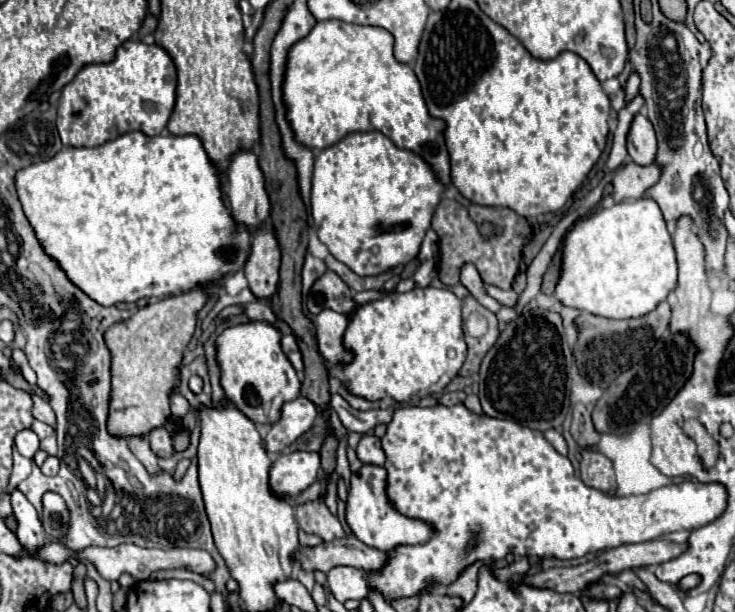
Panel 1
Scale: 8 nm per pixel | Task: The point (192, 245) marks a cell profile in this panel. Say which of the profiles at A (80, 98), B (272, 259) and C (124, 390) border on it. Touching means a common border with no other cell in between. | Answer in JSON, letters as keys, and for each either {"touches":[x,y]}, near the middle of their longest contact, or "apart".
{"A":{"touches":[115,138]},"B":{"touches":[250,249]},"C":{"touches":[179,292]}}

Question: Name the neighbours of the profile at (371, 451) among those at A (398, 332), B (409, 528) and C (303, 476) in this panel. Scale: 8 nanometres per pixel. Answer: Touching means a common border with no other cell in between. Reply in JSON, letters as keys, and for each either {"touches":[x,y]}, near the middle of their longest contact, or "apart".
{"A":"apart","B":{"touches":[373,464]},"C":"apart"}

